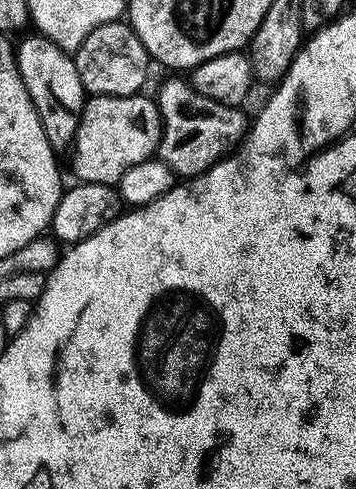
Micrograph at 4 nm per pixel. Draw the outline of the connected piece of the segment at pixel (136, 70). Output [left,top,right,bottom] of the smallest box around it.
[72,19,152,97]

